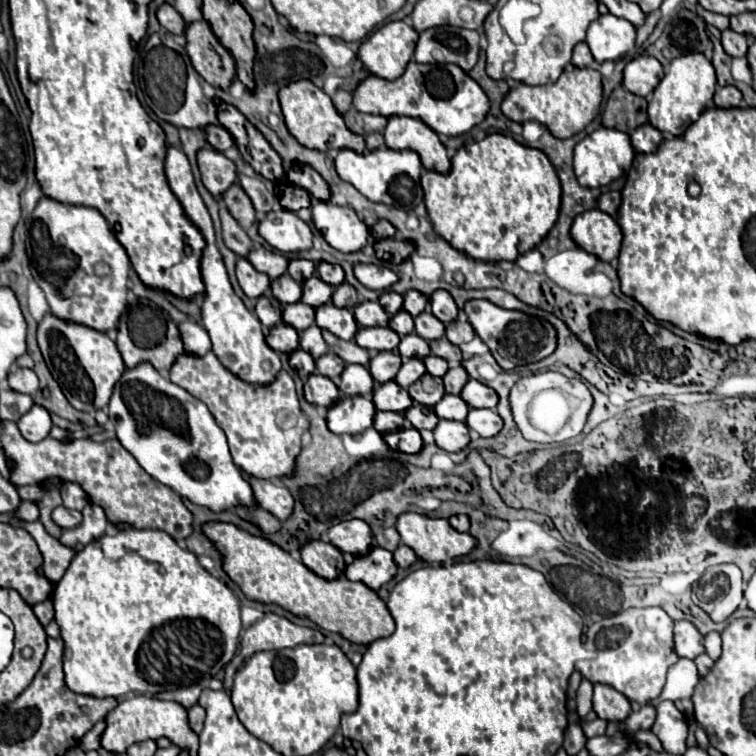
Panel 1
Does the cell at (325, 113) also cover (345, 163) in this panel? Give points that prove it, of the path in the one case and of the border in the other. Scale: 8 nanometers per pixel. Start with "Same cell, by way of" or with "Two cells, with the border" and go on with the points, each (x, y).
Two cells, with the border (336, 152), (349, 148), (354, 150), (354, 152), (358, 152), (358, 154), (363, 154), (368, 150)

